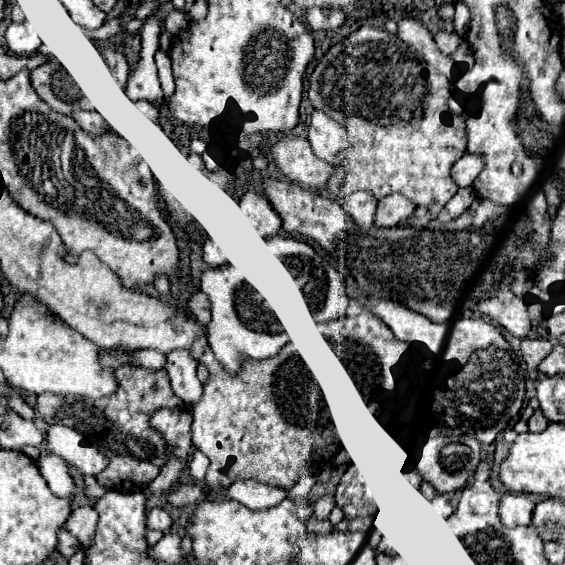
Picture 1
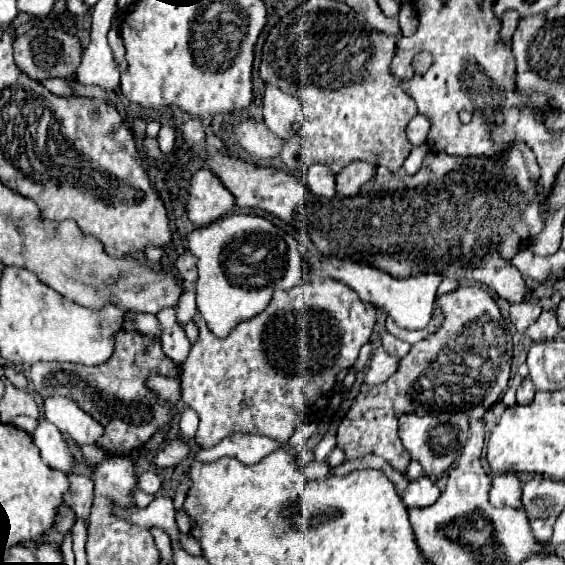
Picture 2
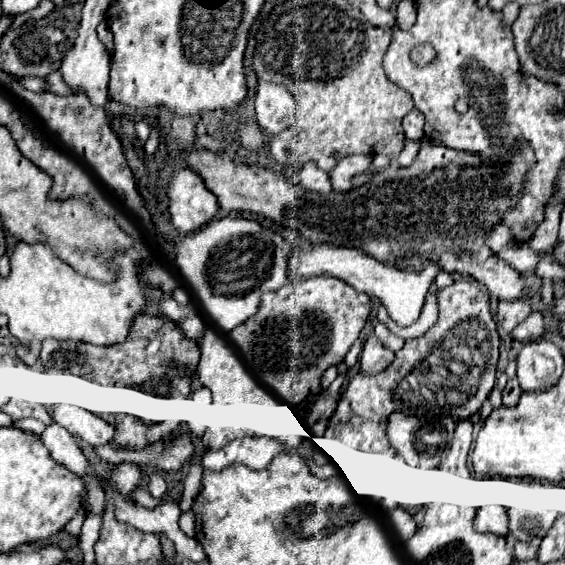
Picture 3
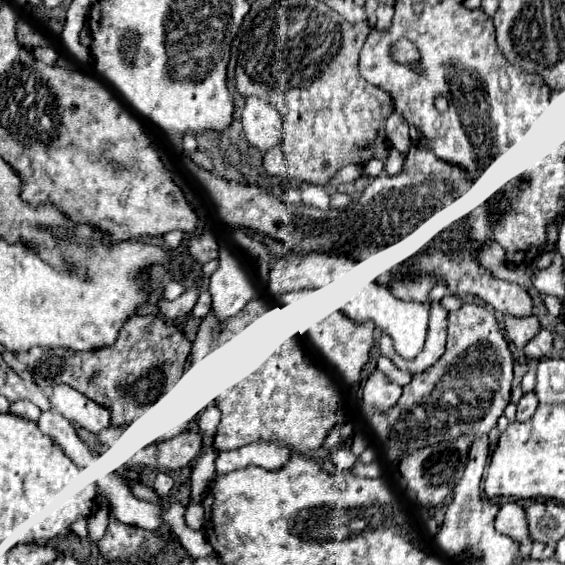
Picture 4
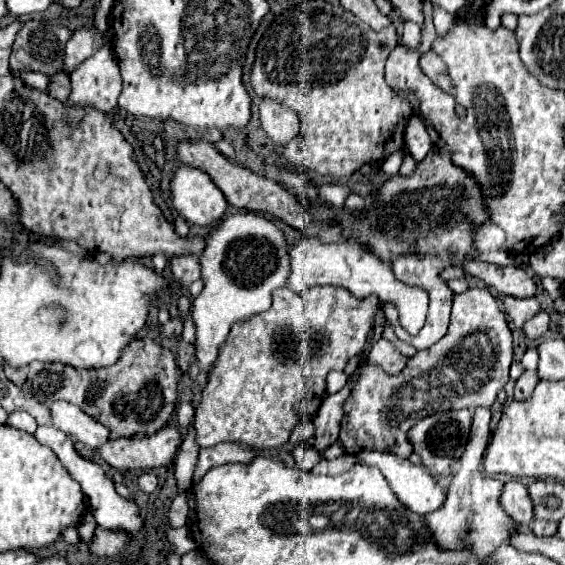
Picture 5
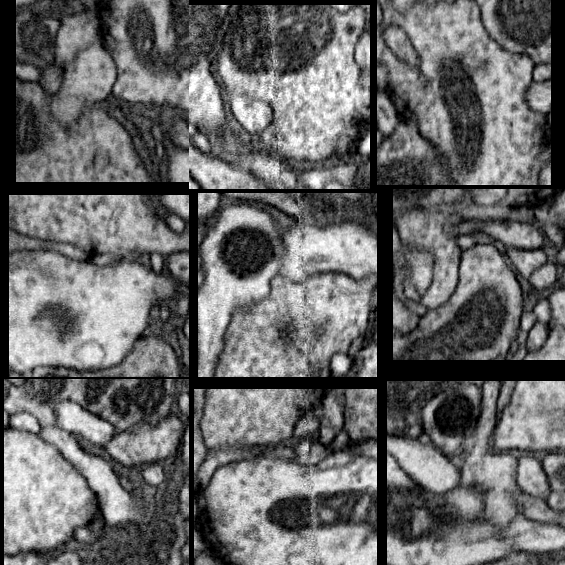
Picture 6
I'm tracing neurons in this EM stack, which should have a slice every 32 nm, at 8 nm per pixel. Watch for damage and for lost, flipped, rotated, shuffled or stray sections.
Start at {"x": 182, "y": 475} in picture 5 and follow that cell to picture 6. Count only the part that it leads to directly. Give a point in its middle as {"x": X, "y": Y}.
{"x": 241, "y": 254}

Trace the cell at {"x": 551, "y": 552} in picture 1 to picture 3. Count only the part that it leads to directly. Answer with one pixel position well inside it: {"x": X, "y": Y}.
{"x": 524, "y": 551}

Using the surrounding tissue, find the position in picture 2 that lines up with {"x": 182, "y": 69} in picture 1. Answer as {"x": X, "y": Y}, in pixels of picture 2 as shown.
{"x": 135, "y": 48}

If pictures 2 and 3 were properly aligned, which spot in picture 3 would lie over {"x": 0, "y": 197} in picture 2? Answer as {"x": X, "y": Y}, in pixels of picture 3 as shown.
{"x": 18, "y": 170}

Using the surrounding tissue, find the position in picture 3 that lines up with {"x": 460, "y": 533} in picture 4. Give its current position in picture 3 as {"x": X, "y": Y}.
{"x": 441, "y": 534}

